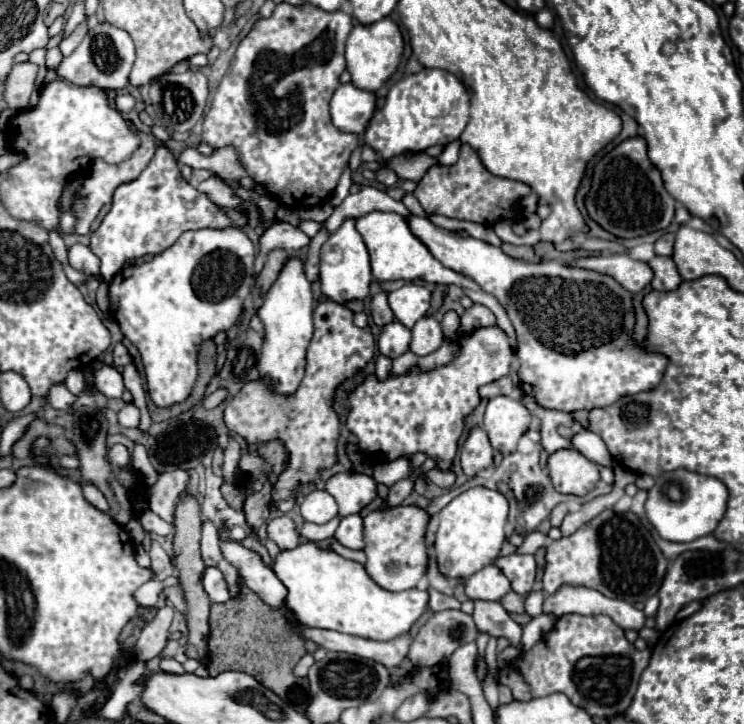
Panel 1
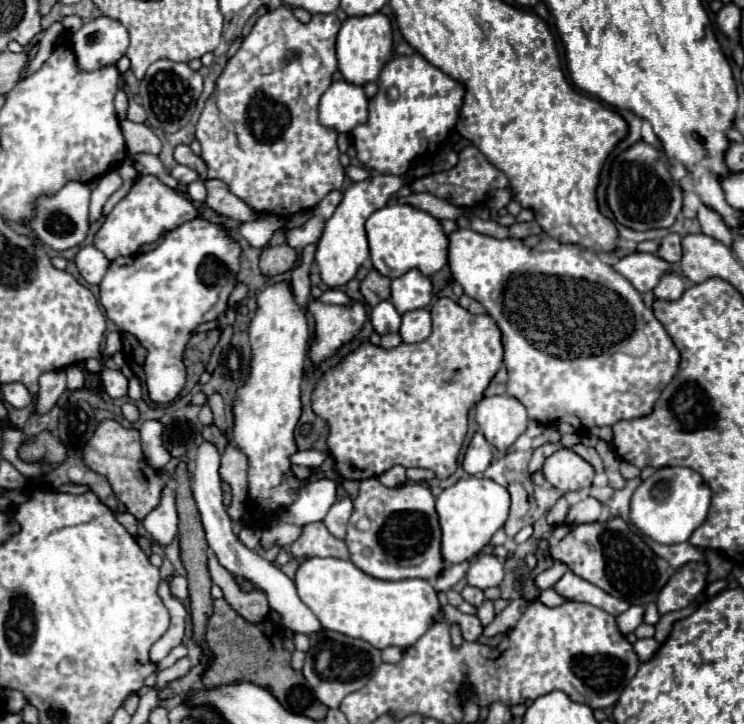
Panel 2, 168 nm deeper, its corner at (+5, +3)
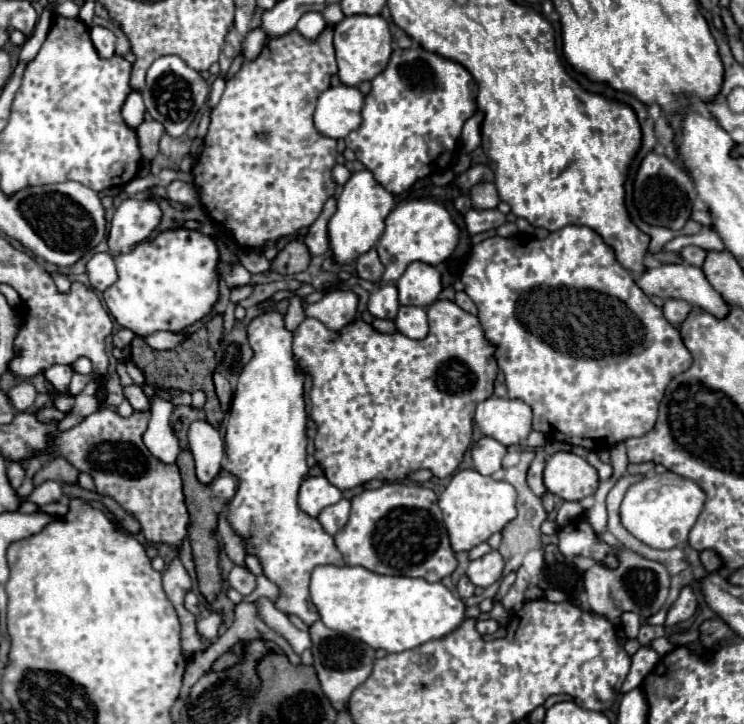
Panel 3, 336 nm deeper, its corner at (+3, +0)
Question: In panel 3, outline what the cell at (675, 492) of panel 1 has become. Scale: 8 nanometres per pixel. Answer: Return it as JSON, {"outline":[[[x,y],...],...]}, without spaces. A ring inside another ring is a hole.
{"outline":[[[666,471],[662,475],[646,477],[632,485],[622,501],[620,517],[622,525],[640,541],[654,549],[674,549],[688,541],[688,533],[694,527],[702,507],[706,503],[706,493],[698,483],[682,475]]]}

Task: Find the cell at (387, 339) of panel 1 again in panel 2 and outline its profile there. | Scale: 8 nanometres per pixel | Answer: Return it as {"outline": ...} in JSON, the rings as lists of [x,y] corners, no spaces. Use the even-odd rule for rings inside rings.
{"outline":[[[382,300],[380,304],[372,306],[370,310],[370,322],[378,334],[398,332],[400,328],[400,314],[396,312],[394,304],[390,300]]]}

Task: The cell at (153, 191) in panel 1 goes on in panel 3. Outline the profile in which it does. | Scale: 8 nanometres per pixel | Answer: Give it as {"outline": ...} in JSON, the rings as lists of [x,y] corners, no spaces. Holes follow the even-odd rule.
{"outline":[[[124,199],[116,209],[110,233],[108,233],[108,247],[110,255],[128,253],[138,243],[142,243],[162,219],[162,209],[156,199]]]}

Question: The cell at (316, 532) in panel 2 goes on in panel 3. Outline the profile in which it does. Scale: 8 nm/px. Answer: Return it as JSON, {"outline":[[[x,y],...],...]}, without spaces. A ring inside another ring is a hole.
{"outline":[[[264,311],[262,315],[258,315],[256,319],[250,321],[248,325],[248,341],[250,341],[250,347],[254,349],[254,357],[250,359],[250,363],[242,369],[242,375],[240,375],[240,381],[238,381],[238,387],[236,387],[236,393],[234,393],[234,399],[232,399],[232,407],[230,407],[230,417],[228,417],[228,425],[226,425],[226,471],[230,471],[236,479],[238,479],[238,489],[236,489],[236,495],[234,499],[228,503],[226,507],[226,513],[228,513],[228,519],[230,519],[230,525],[234,527],[234,531],[244,539],[244,545],[246,545],[246,551],[248,553],[254,553],[262,567],[264,567],[264,575],[274,581],[278,587],[280,587],[280,597],[276,601],[276,607],[282,611],[282,613],[294,613],[298,615],[306,625],[312,625],[314,621],[318,621],[318,611],[314,609],[312,601],[310,601],[310,595],[308,595],[308,581],[310,581],[310,573],[316,565],[344,565],[344,557],[342,553],[338,551],[336,543],[334,543],[334,537],[328,535],[322,525],[318,523],[318,519],[314,517],[308,517],[304,515],[300,509],[298,509],[298,489],[300,489],[300,483],[306,479],[308,475],[308,465],[306,465],[306,403],[304,403],[304,373],[298,371],[298,363],[294,359],[294,353],[292,353],[292,341],[294,341],[294,333],[286,329],[284,325],[284,315],[278,313],[278,311]]]}

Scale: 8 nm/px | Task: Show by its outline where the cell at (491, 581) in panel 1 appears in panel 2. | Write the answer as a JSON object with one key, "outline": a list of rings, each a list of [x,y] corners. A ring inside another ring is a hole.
{"outline":[[[490,554],[476,558],[466,572],[468,584],[482,588],[482,590],[490,588],[490,586],[498,586],[502,582],[502,578],[504,578],[502,564],[496,556],[490,556]]]}

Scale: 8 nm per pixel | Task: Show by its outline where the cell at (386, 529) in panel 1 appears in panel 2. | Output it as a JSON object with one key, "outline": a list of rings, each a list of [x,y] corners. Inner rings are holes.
{"outline":[[[378,478],[360,482],[360,492],[354,500],[344,542],[348,546],[350,562],[354,562],[362,572],[380,580],[434,580],[444,570],[440,536],[434,496],[428,486],[402,484],[396,488],[386,488],[378,482]]]}

